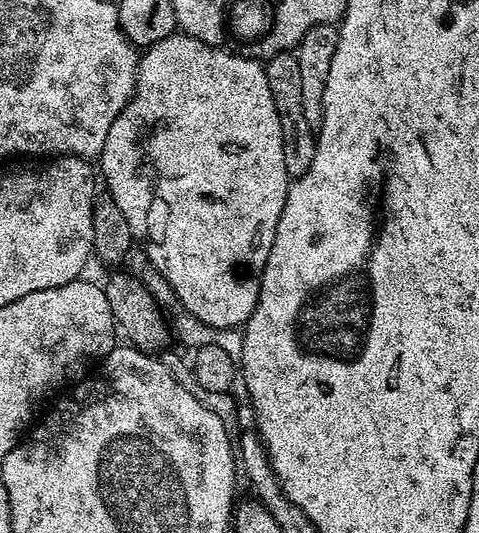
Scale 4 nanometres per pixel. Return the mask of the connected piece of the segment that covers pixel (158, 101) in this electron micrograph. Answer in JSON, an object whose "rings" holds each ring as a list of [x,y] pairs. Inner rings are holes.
{"rings":[[[181,33],[164,37],[164,41],[145,48],[138,61],[134,96],[120,117],[112,121],[112,129],[108,129],[108,141],[104,141],[100,156],[100,175],[101,178],[102,175],[106,178],[105,190],[128,220],[128,229],[132,229],[137,246],[142,246],[147,261],[162,274],[163,281],[182,302],[181,310],[196,316],[204,325],[241,328],[258,304],[262,270],[268,261],[268,253],[272,253],[272,241],[276,241],[276,225],[280,225],[280,213],[284,213],[284,201],[292,180],[288,169],[284,169],[284,133],[280,133],[280,117],[276,114],[276,104],[272,101],[272,89],[268,89],[265,66],[253,57],[245,59],[242,55],[233,55],[226,50],[204,45],[204,41],[196,41],[196,37]]]}

